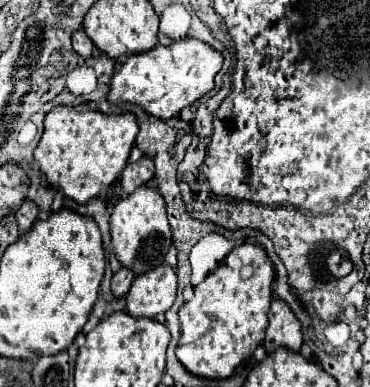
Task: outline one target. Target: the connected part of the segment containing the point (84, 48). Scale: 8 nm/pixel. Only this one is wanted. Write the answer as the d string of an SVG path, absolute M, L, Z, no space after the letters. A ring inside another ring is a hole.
M79 28L79 30L73 34L73 48L75 48L81 56L85 56L85 58L89 58L89 56L93 54L93 42L91 42L91 38L85 34L83 28Z

